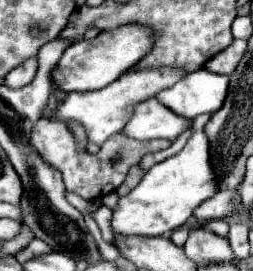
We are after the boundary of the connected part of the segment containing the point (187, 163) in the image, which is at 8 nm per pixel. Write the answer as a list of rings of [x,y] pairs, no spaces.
[[[208,114],[194,118],[192,136],[186,146],[172,158],[154,164],[142,182],[124,198],[112,216],[114,234],[140,234],[140,236],[162,236],[188,222],[194,208],[212,198],[218,190],[218,176],[210,164],[210,142],[204,134],[204,126],[210,120]]]

